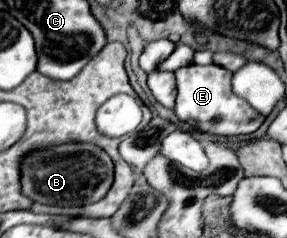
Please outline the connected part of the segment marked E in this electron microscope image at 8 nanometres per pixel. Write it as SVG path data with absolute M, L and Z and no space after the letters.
M189 64L179 70L175 70L177 76L177 104L175 104L175 114L179 116L181 122L191 124L193 128L201 132L209 132L215 136L247 136L253 134L261 124L263 116L255 112L245 100L239 100L231 92L231 72L219 66L199 66L199 64Z

